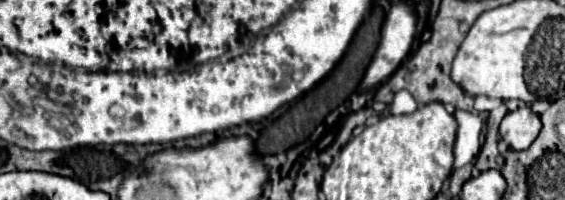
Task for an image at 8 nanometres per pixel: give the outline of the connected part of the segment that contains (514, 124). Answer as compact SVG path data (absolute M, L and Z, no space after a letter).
M520 105L516 111L510 111L500 123L500 137L514 151L524 151L534 143L540 129L540 117L532 113L528 105Z

